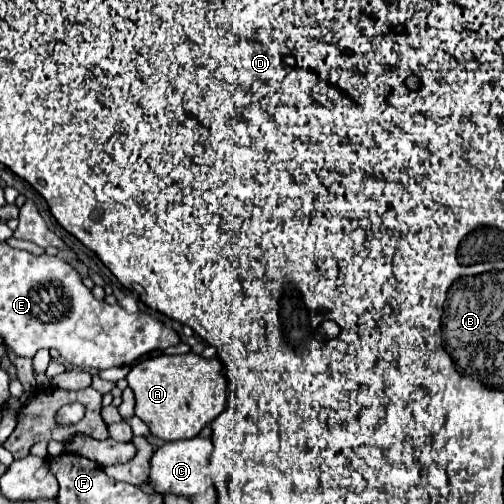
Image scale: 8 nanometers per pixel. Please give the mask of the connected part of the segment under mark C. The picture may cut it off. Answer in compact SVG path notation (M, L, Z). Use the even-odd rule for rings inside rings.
M189 438L189 440L179 440L179 442L167 442L163 444L153 456L151 456L151 470L149 470L149 488L161 496L165 494L177 494L191 498L197 492L201 492L207 486L207 462L211 454L211 440L209 438Z

